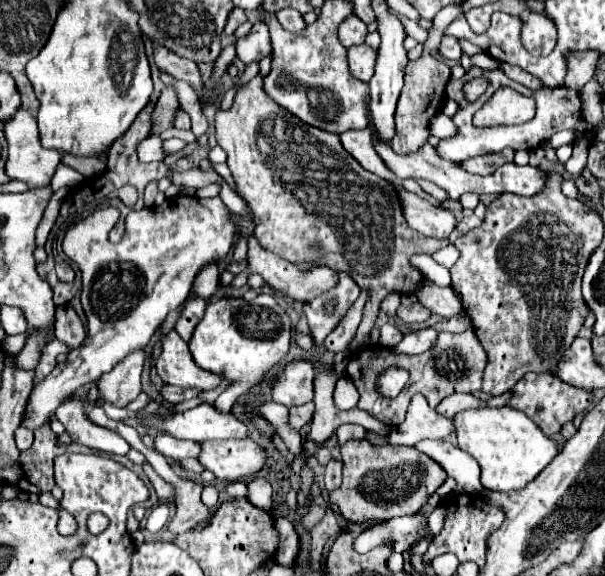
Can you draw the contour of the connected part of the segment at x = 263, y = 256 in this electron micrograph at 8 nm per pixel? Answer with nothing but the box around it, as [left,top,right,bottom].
[231,236,337,302]

